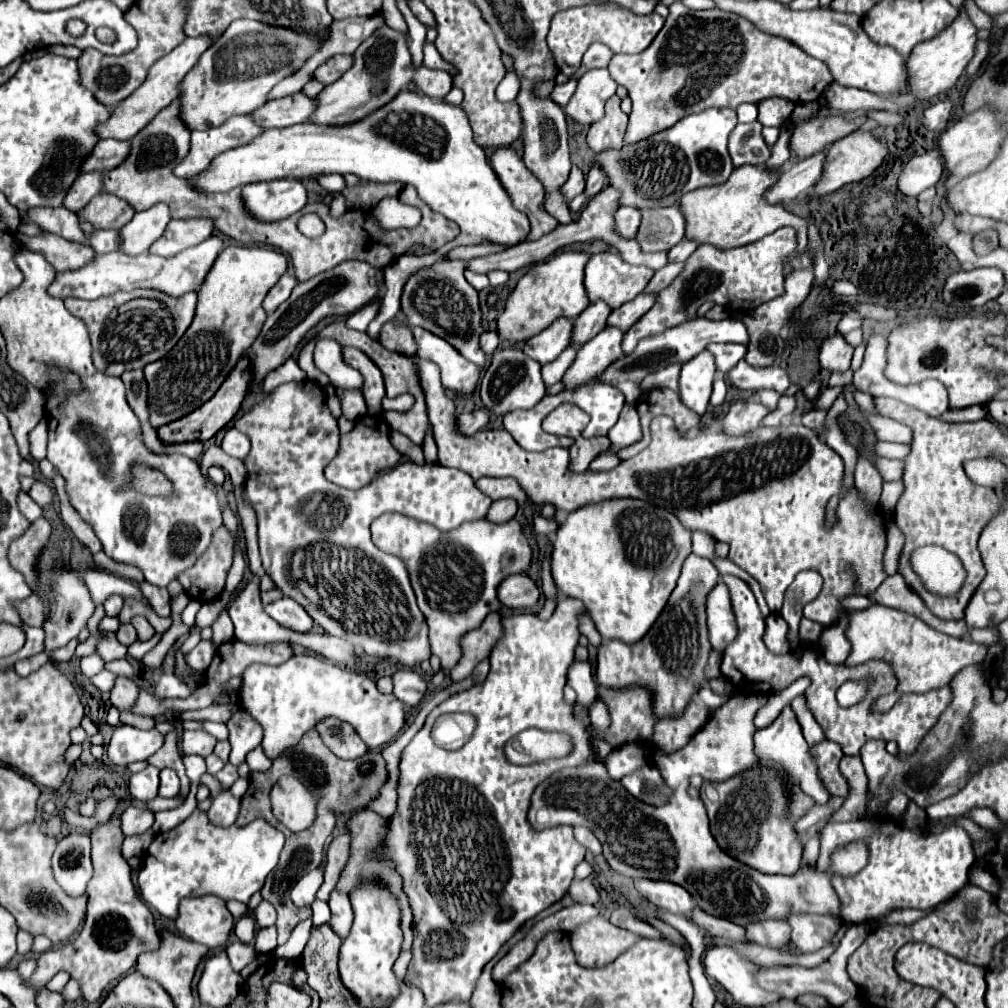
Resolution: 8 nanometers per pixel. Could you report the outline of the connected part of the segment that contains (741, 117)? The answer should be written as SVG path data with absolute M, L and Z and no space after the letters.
M744 103L742 109L738 109L738 121L740 123L752 123L758 117L758 109L752 103Z

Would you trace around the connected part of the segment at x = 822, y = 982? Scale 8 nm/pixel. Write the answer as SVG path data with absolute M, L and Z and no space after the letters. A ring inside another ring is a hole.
M860 923L860 925L850 925L848 933L844 935L844 939L840 941L838 949L834 951L834 955L818 965L818 967L800 967L800 965L772 965L772 967L760 967L760 971L756 971L756 981L764 991L776 993L784 999L796 999L804 993L814 993L814 995L822 995L826 997L832 1005L842 1005L848 1001L848 997L856 997L858 995L858 987L852 983L852 979L846 973L846 961L848 957L862 945L862 941L868 937L868 925Z

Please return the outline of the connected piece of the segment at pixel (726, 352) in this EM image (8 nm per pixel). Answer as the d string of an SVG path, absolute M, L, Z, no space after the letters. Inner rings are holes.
M712 343L708 349L714 353L716 367L722 373L728 373L746 355L746 345L740 343Z

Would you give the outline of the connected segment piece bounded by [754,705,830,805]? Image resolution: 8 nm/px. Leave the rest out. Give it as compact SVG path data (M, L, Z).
M786 705L786 707L782 709L782 713L774 719L772 725L768 725L768 727L756 731L756 735L754 735L754 745L756 745L754 751L756 751L756 755L758 755L760 759L768 759L768 761L772 761L772 763L776 763L776 765L780 765L780 767L784 767L788 773L792 773L792 775L800 781L802 791L804 791L806 795L810 795L816 803L822 803L822 805L824 805L824 803L830 799L830 793L824 789L824 785L822 785L820 779L818 779L816 763L814 763L814 761L810 759L810 755L808 755L808 743L806 743L804 737L802 737L802 729L800 729L798 719L796 719L796 715L794 715L794 711L792 711L790 705Z

